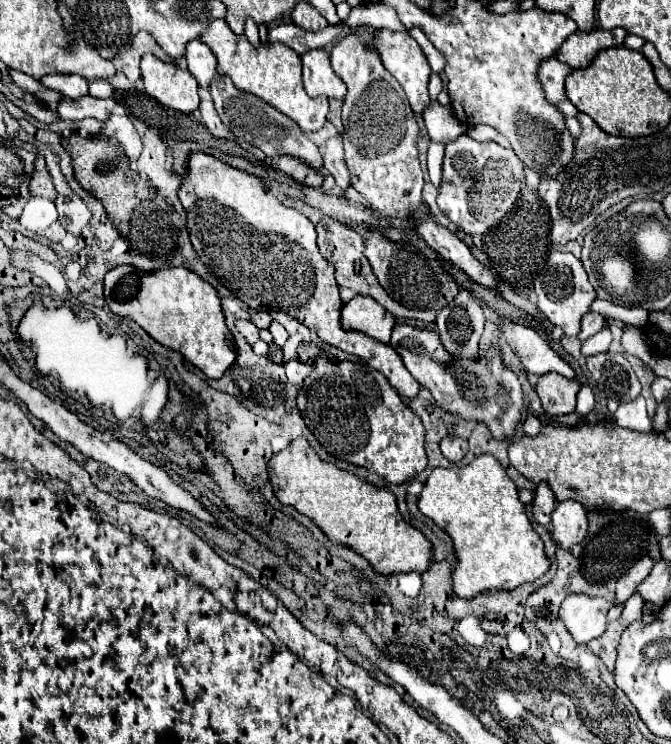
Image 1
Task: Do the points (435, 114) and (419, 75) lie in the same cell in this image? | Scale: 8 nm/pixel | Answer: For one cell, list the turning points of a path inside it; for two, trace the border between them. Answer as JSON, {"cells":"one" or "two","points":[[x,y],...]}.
{"cells":"two","points":[[421,115],[424,112],[424,109],[427,109],[428,105],[430,104],[429,82],[431,79],[432,72]]}

